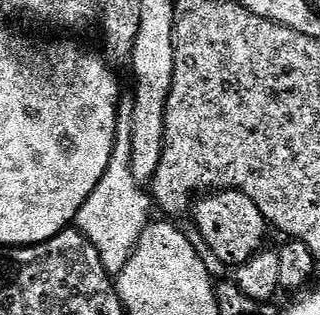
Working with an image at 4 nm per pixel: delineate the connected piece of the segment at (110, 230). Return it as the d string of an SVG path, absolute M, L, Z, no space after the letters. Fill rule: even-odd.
M125 88L120 91L118 104L117 132L115 133L113 155L110 156L109 167L105 170L104 176L98 181L96 188L86 198L85 204L79 209L76 218L76 227L82 231L89 239L98 255L101 256L102 263L105 264L107 272L113 276L128 263L129 256L135 250L137 240L140 239L141 232L144 231L151 221L151 210L153 211L153 200L144 190L144 187L136 180L132 172L132 142L134 125L134 105L136 104L136 94L134 89Z

